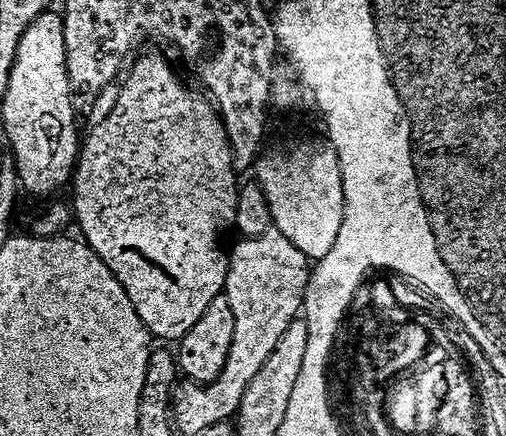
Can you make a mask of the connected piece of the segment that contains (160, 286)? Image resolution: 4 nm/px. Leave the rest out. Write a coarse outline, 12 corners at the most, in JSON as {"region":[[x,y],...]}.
{"region":[[158,53],[83,133],[70,212],[153,337],[224,291],[238,169]]}

